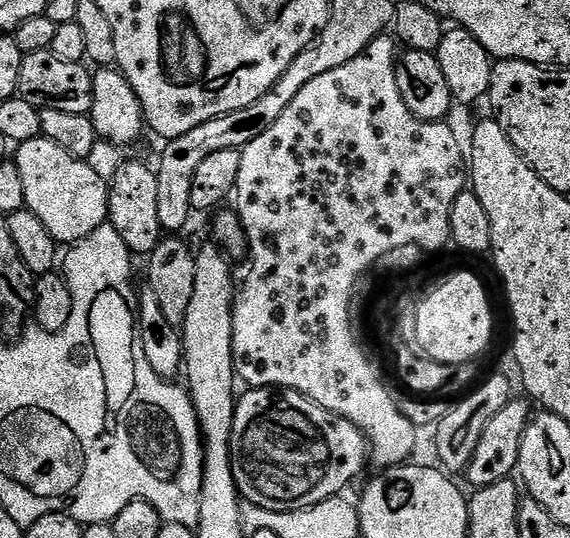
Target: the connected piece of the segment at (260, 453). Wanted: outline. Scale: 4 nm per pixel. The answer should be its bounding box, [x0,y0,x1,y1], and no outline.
[231,388,370,513]

